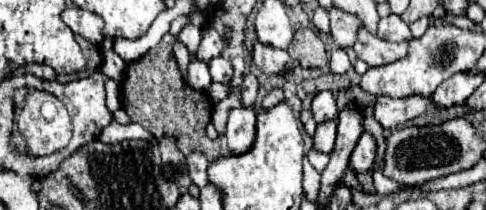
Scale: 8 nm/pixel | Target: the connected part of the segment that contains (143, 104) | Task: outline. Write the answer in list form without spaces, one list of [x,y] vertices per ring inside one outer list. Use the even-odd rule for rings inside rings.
[[[166,34],[156,48],[148,50],[140,60],[128,64],[120,86],[122,108],[136,124],[142,124],[156,138],[176,136],[176,146],[184,156],[190,154],[190,150],[202,150],[210,160],[216,156],[228,156],[230,149],[225,135],[220,135],[215,141],[206,138],[212,102],[206,92],[196,92],[186,84],[186,76],[178,68],[172,54],[172,42],[174,36]]]

